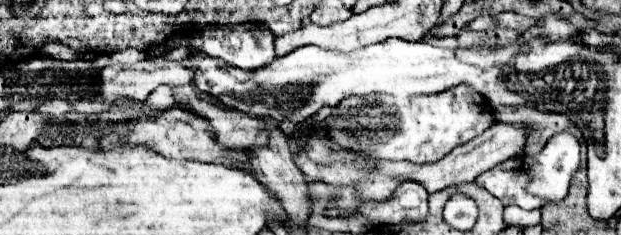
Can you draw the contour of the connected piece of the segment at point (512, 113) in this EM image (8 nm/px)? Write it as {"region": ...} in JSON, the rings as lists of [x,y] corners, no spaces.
{"region":[[[501,107],[497,111],[497,119],[503,123],[521,123],[527,131],[525,157],[537,157],[549,137],[563,131],[573,132],[576,137],[583,137],[576,125],[563,115],[545,115],[535,109],[525,107]]]}

